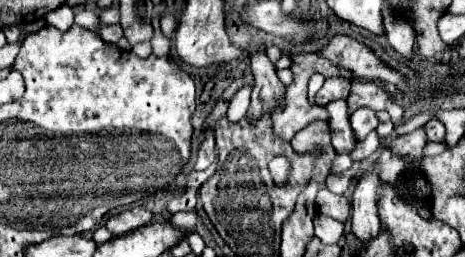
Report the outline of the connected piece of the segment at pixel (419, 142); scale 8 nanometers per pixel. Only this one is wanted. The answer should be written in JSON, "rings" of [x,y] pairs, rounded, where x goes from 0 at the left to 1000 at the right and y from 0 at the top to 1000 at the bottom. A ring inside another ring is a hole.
{"rings":[[[901,498],[875,529],[862,537],[845,537],[841,545],[841,591],[845,607],[905,607],[910,576],[914,576],[918,545],[914,545],[914,506]]]}

